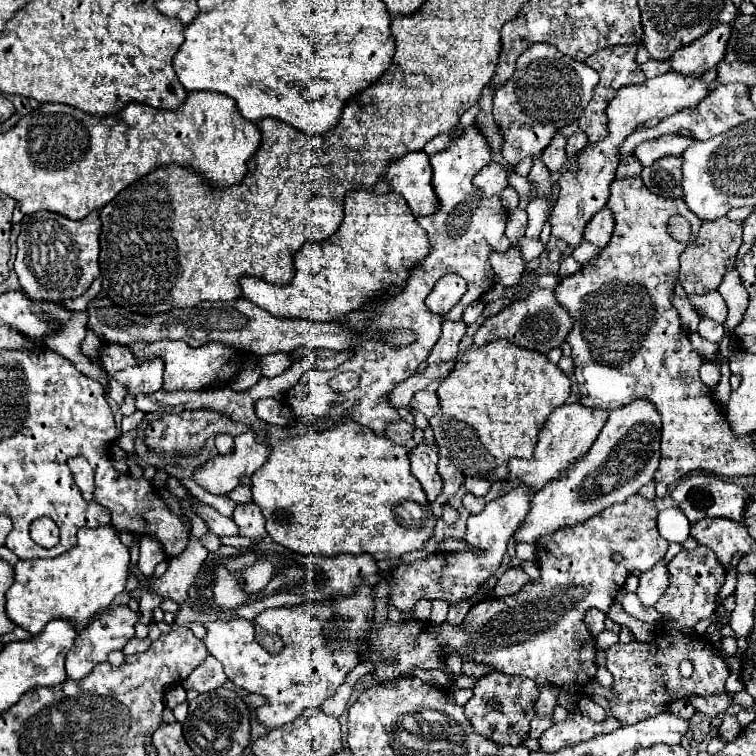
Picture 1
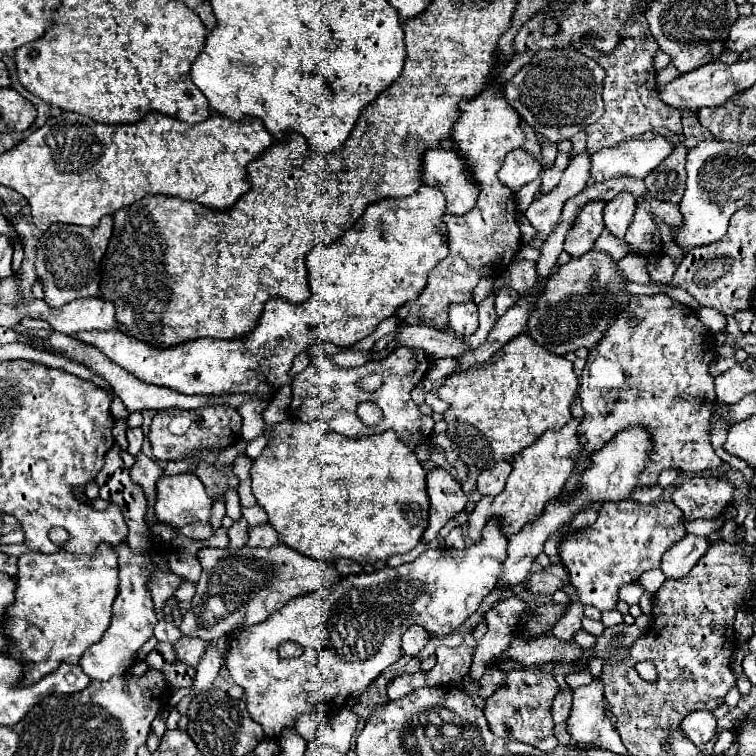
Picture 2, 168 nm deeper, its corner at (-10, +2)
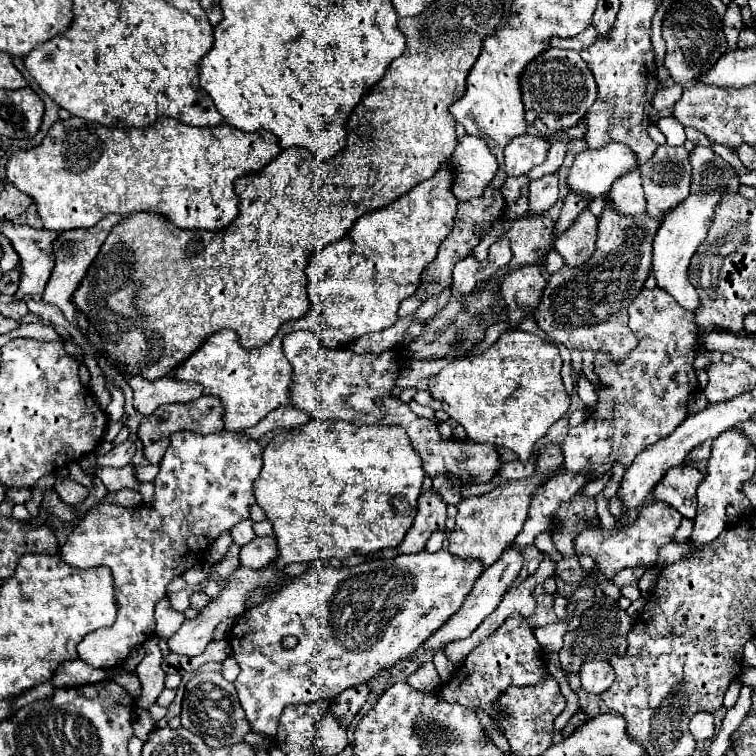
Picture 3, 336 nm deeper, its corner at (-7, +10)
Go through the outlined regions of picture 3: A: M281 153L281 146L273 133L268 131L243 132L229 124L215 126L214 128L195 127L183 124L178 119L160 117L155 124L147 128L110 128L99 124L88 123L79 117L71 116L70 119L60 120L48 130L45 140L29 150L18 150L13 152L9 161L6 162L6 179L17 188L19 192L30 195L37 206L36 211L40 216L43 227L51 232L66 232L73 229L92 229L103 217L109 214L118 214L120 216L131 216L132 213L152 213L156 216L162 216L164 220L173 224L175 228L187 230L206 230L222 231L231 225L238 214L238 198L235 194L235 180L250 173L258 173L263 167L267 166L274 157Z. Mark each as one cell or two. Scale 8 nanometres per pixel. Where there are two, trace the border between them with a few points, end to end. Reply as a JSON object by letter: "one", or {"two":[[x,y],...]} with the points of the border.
{"A":"one"}

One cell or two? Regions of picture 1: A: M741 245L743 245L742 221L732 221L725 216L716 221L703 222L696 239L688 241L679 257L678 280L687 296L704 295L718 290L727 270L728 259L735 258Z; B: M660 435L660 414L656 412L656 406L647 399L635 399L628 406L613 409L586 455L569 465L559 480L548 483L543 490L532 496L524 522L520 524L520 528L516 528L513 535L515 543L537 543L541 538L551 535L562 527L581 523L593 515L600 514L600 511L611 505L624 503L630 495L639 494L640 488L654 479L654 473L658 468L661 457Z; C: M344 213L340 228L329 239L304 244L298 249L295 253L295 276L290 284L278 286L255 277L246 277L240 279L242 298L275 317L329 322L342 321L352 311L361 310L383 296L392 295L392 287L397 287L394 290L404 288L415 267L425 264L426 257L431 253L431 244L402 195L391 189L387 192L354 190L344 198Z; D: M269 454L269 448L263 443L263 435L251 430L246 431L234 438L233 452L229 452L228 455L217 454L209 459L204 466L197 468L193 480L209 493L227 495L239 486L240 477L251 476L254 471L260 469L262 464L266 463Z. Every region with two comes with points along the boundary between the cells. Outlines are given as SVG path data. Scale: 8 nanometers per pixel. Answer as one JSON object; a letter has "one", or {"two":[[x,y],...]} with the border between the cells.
{"A":"one","B":"one","C":"one","D":"one"}

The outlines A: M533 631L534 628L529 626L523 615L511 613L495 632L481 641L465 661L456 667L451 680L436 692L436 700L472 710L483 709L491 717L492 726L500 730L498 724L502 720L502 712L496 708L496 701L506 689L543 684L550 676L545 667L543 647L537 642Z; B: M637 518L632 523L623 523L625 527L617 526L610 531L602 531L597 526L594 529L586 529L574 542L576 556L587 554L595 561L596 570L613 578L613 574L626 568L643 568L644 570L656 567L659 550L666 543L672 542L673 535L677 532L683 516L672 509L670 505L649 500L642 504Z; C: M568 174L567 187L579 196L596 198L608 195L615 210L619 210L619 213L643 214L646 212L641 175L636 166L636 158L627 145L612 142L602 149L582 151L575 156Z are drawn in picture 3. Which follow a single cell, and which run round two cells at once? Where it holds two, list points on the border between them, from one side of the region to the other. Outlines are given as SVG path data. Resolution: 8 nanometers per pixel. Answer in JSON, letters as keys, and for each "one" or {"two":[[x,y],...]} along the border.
{"A":"one","B":"one","C":{"two":[[637,169],[624,172],[619,176],[612,183],[607,194]]}}

